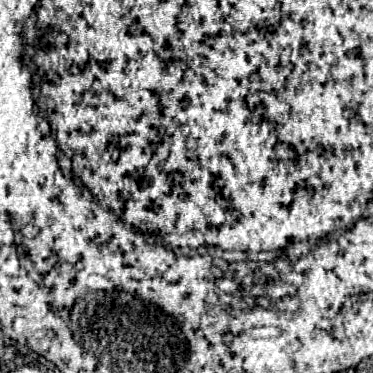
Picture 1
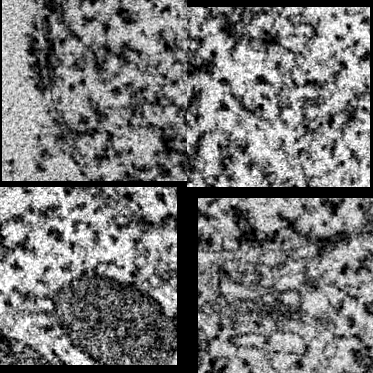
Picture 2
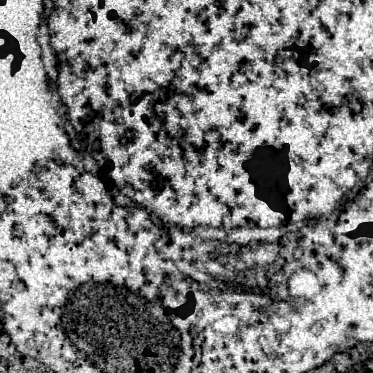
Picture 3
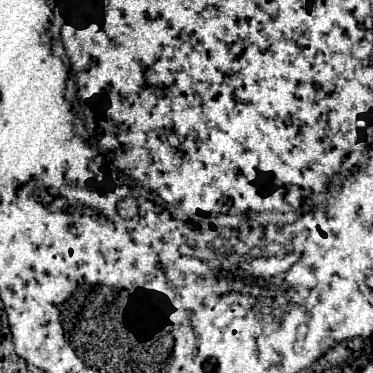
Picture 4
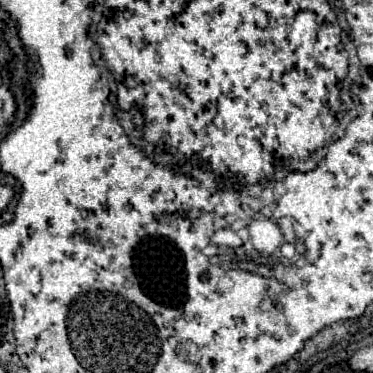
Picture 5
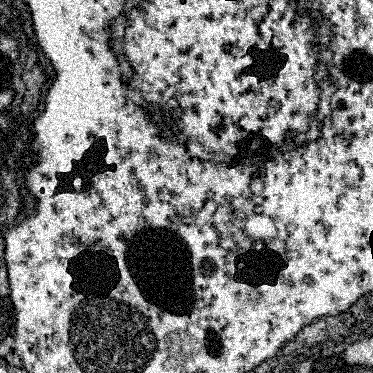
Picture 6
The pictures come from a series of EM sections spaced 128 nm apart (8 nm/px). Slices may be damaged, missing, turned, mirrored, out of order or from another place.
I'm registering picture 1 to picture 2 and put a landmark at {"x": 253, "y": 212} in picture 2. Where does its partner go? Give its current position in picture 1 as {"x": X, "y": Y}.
{"x": 242, "y": 201}

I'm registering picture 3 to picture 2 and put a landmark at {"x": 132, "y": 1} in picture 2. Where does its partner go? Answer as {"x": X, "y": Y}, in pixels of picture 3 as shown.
{"x": 131, "y": 7}

